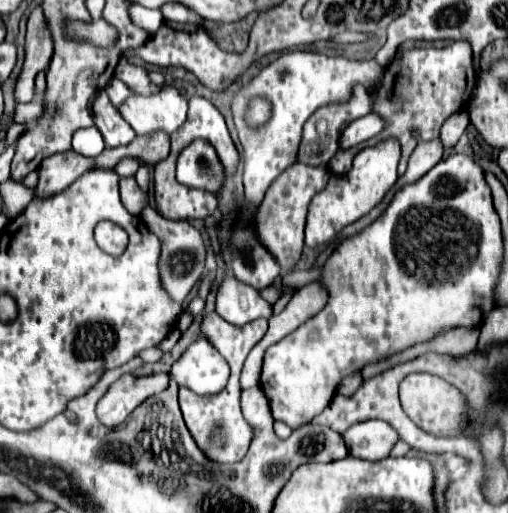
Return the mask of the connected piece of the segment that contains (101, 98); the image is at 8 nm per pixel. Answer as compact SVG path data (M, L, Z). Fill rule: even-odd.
M97 92L91 98L91 110L93 110L95 126L103 134L103 140L109 148L125 146L135 139L134 130L121 118L119 110L111 104L107 92Z

